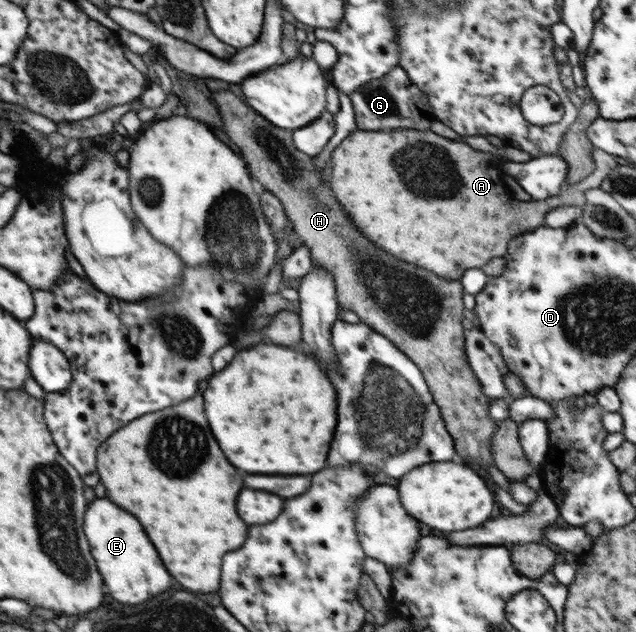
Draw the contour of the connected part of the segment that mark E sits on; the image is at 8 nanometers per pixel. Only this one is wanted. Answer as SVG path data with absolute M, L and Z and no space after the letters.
M98 497L88 505L83 530L92 557L100 567L98 571L102 573L104 585L116 601L124 605L138 605L140 601L164 593L172 585L172 577L162 565L152 541L144 535L140 521L136 521L136 517L122 507L116 507L116 503L110 503L110 499Z

